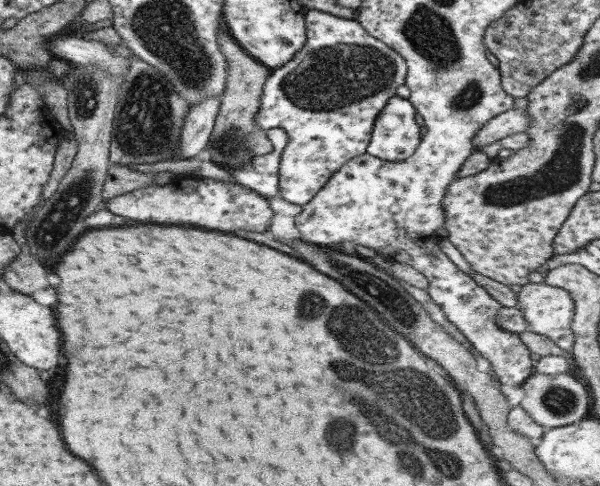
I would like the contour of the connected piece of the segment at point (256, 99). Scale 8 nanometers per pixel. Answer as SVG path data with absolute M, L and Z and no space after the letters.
M223 24L218 30L218 41L221 52L228 60L228 77L224 93L219 96L220 109L206 149L211 154L211 161L219 167L233 172L253 160L254 154L242 147L242 142L257 127L255 115L259 112L263 87L271 69L247 53L224 28Z

